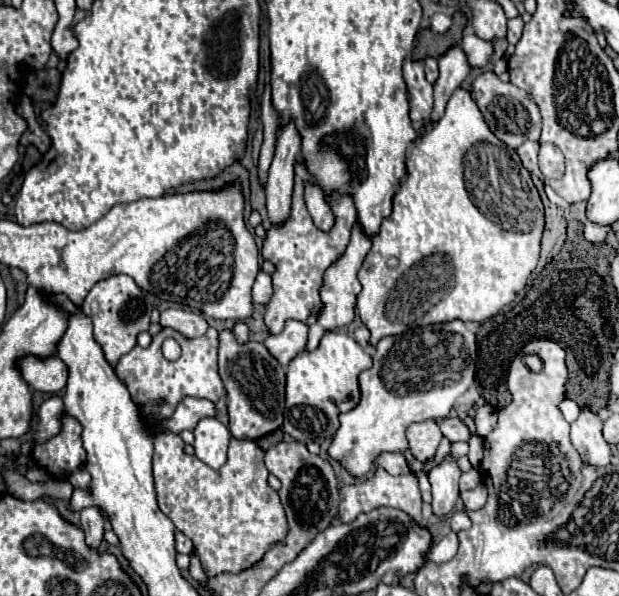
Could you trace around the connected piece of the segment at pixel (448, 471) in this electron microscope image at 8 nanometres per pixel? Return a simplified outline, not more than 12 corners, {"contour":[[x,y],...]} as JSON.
{"contour":[[448,454],[428,472],[432,512],[448,516],[458,500],[460,468]]}

